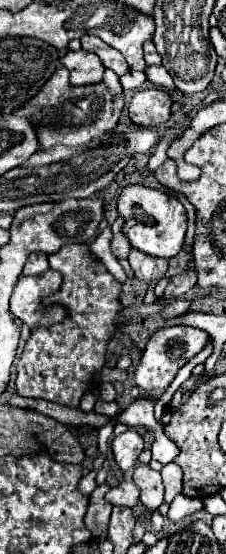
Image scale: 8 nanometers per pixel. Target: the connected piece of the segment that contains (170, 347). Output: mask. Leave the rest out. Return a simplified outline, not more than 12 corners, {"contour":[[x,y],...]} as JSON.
{"contour":[[196,327],[150,337],[134,381],[166,391],[182,365],[208,343]]}

